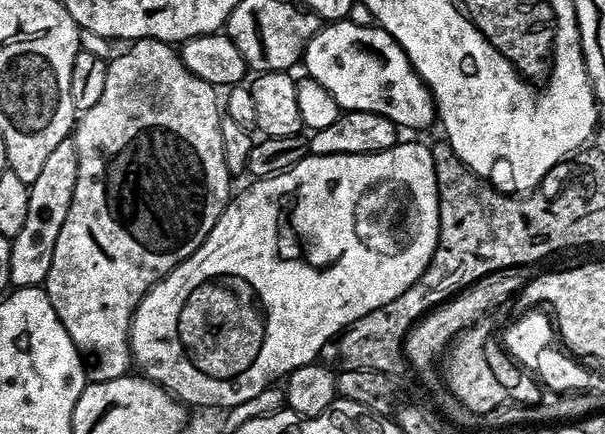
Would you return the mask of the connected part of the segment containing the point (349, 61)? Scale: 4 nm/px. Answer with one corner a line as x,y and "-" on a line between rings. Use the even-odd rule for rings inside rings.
353,19
330,21
322,24
321,30
310,39
305,48
303,66
305,65
306,71
309,72
306,73
308,80
314,81
315,83
323,83
323,87
327,87
327,91
331,91
331,96
335,98
335,103
343,111
371,111
375,115
383,115
387,119
391,119
393,124
400,127
402,130
425,129
429,124
434,124
435,106
433,104
433,96
429,94
429,86
426,85
424,79
413,70
413,64
407,59
403,47
399,47
399,43
395,43
395,39
388,33
388,31
378,27
376,24
368,24
369,25
356,25
356,23
353,22

